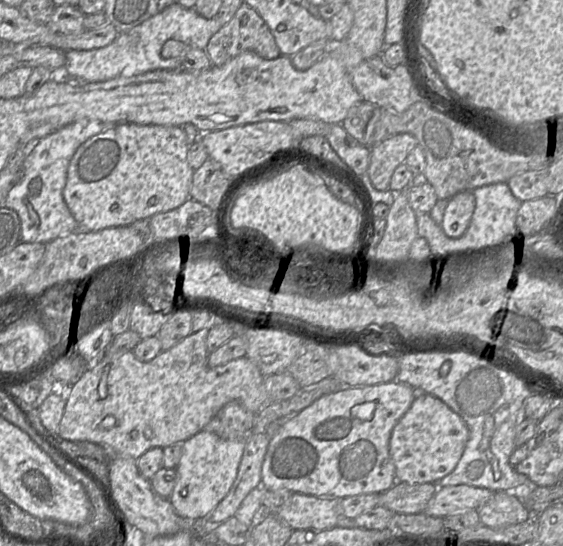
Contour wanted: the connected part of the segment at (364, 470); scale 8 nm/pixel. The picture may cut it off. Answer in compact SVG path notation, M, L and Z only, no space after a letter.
M391 381L322 396L285 423L272 438L262 464L261 486L321 498L387 491L396 483L389 451L391 433L417 393L425 392Z

